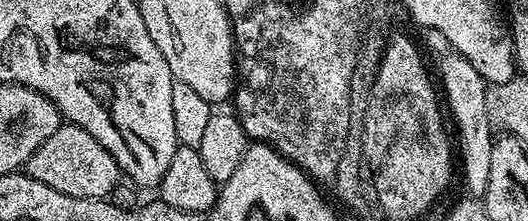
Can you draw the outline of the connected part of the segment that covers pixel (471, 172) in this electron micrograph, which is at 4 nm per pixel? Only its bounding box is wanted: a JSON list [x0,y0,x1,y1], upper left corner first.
[440,51,495,198]

